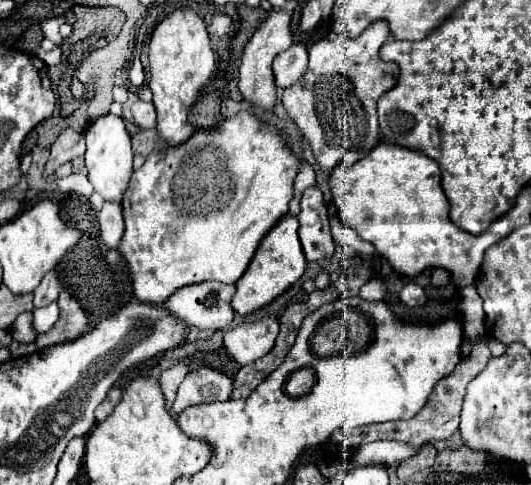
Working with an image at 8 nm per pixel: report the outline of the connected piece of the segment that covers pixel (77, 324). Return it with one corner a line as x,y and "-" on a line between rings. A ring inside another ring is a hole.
63,291
63,293
59,295
57,305
59,305
59,309
61,309
59,321
53,325
51,331
37,335
35,345
37,345
39,349
53,347
53,345
59,345
59,343
77,339
77,337
81,337
81,335
87,331
87,327
89,327
85,313
83,313
83,311
77,311
77,301
75,301
67,291

